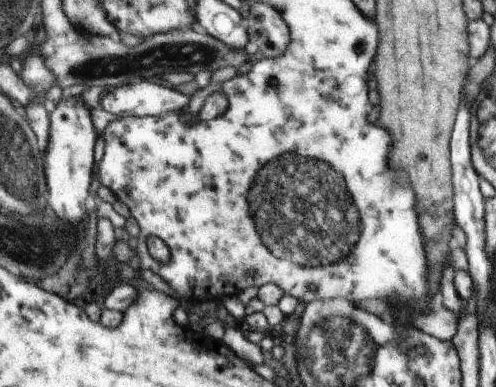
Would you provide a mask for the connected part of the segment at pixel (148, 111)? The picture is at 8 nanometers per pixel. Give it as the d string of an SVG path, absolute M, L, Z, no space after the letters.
M155 80L133 81L126 85L121 85L108 89L99 99L101 108L109 114L120 117L148 117L163 116L166 113L177 113L183 107L187 107L190 98L167 84L156 84Z

